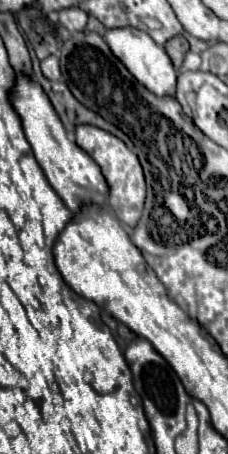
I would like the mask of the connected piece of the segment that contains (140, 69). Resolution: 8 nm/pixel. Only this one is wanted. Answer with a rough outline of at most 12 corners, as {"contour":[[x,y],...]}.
{"contour":[[136,28],[104,40],[156,96],[176,94],[176,68],[162,46]]}

